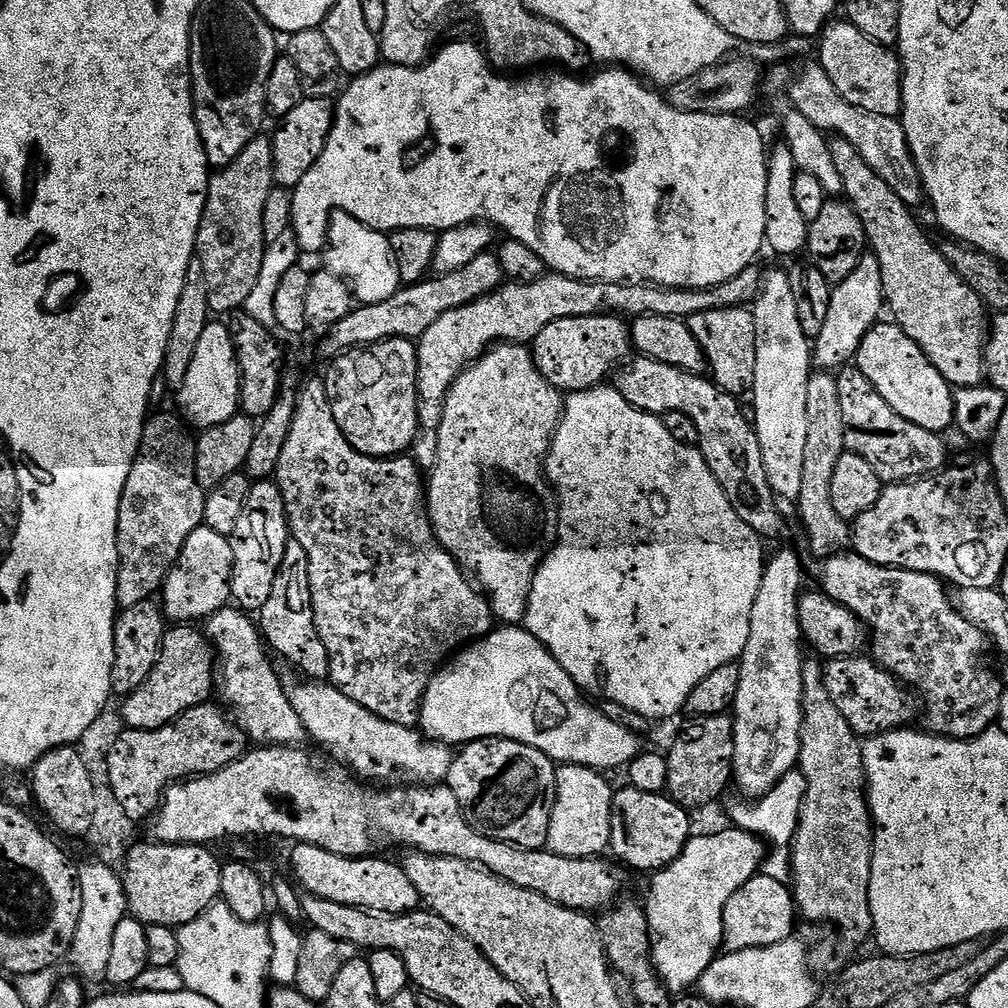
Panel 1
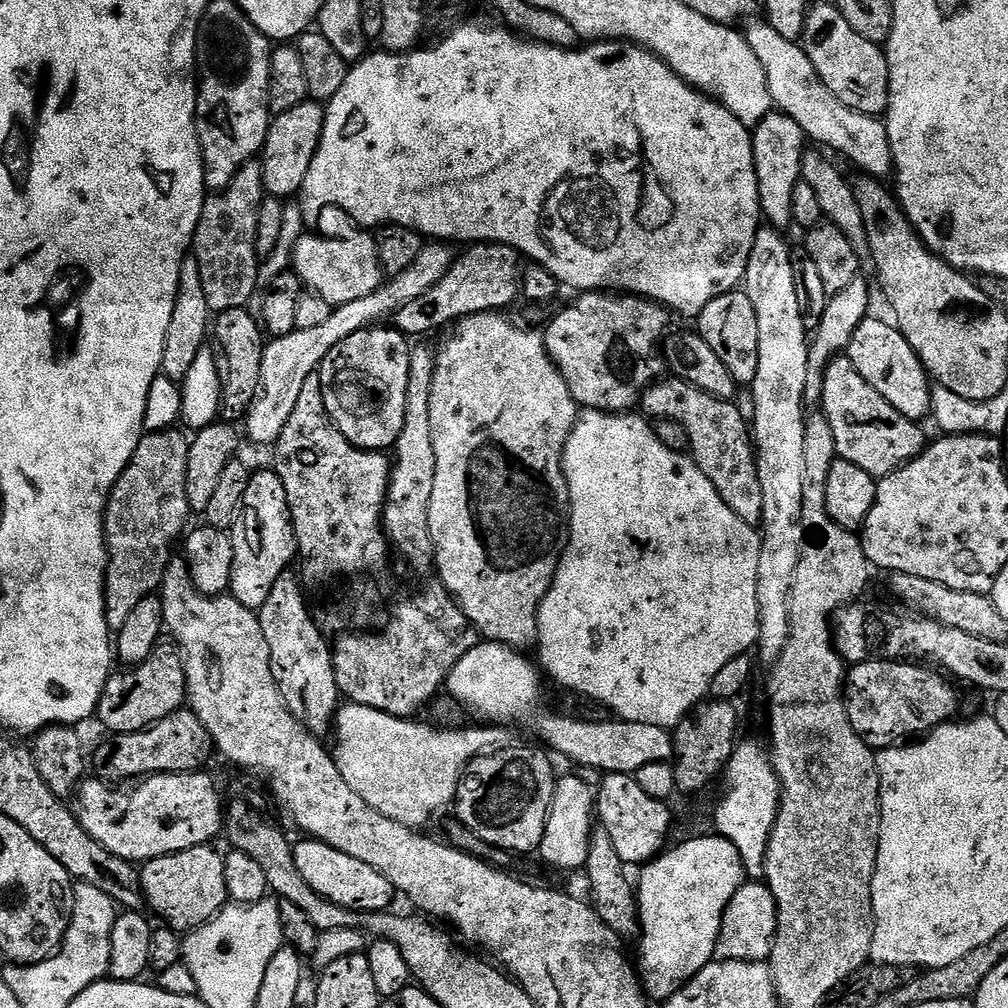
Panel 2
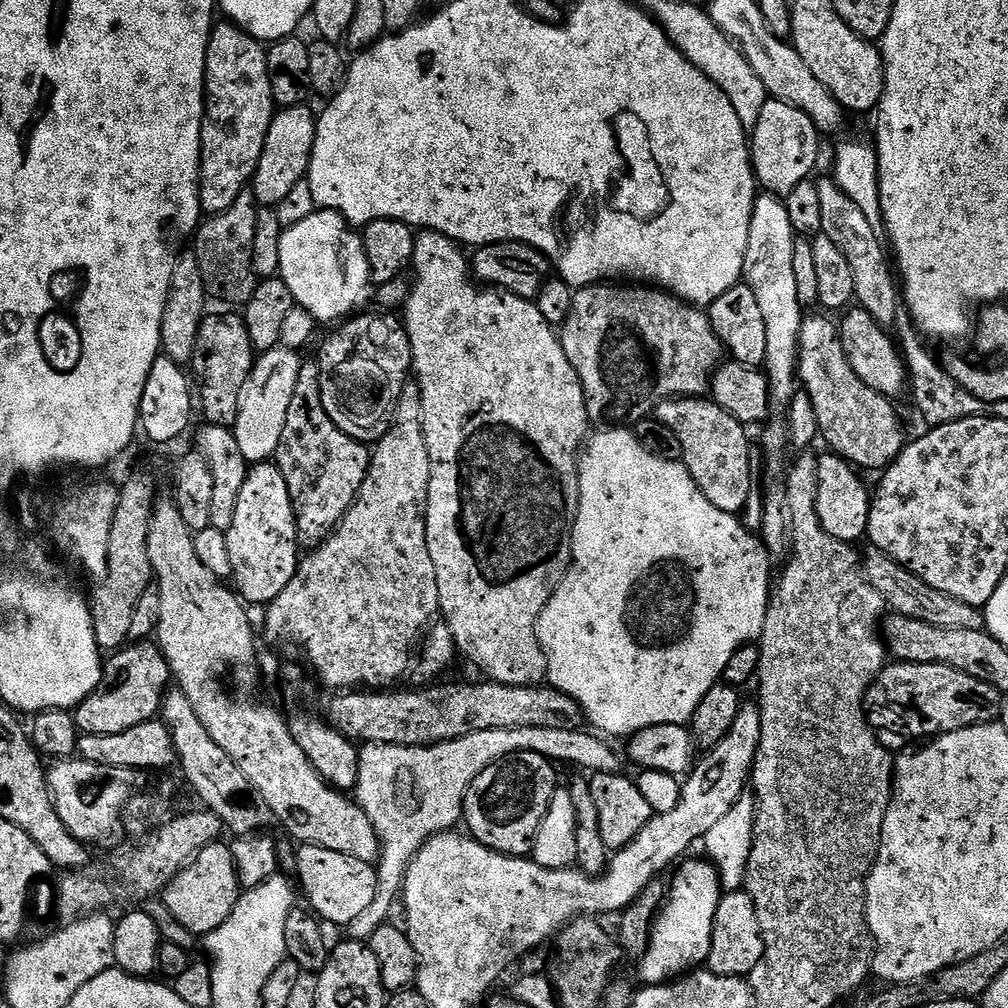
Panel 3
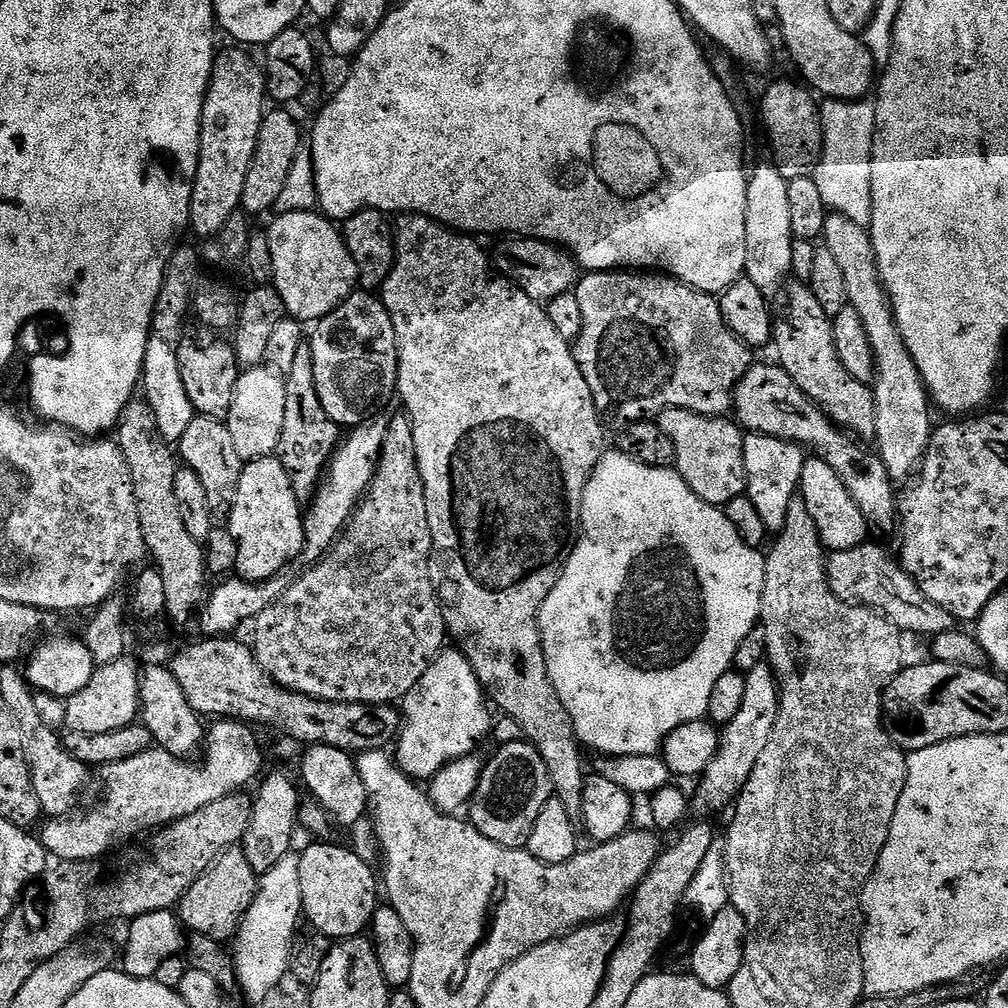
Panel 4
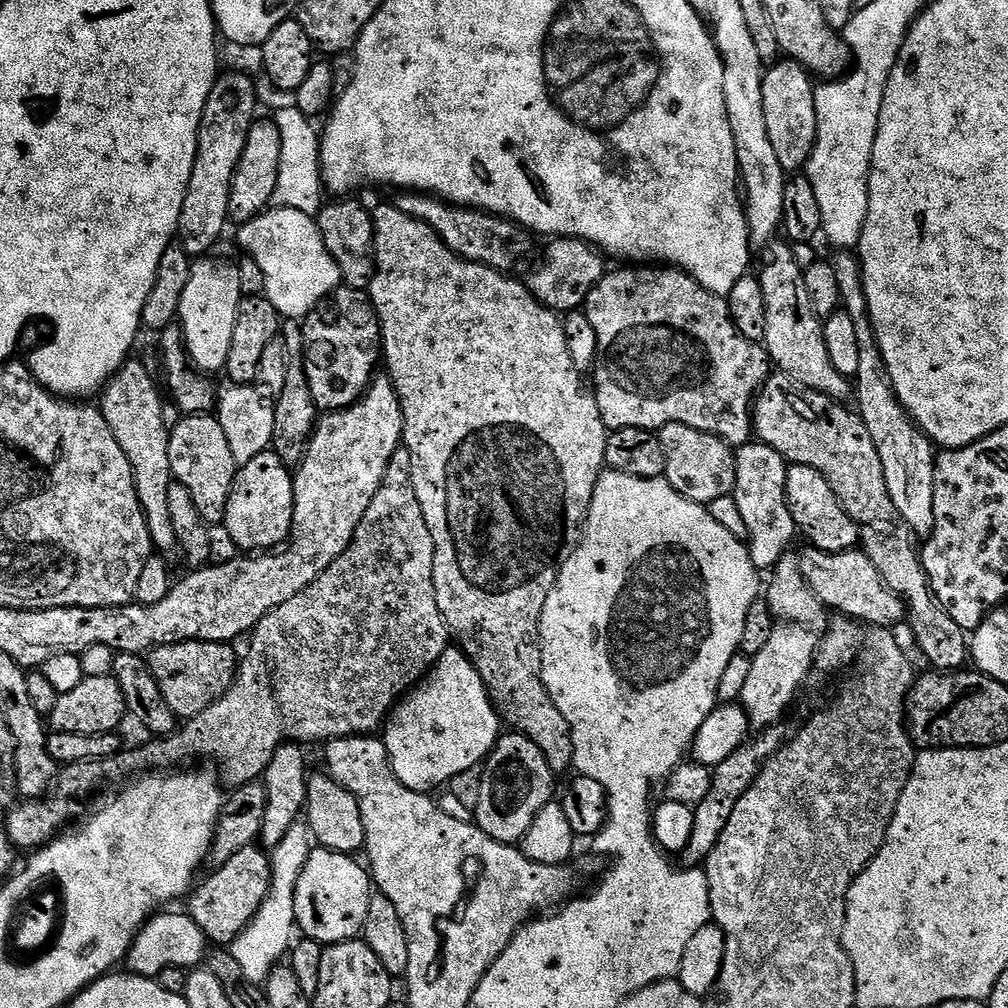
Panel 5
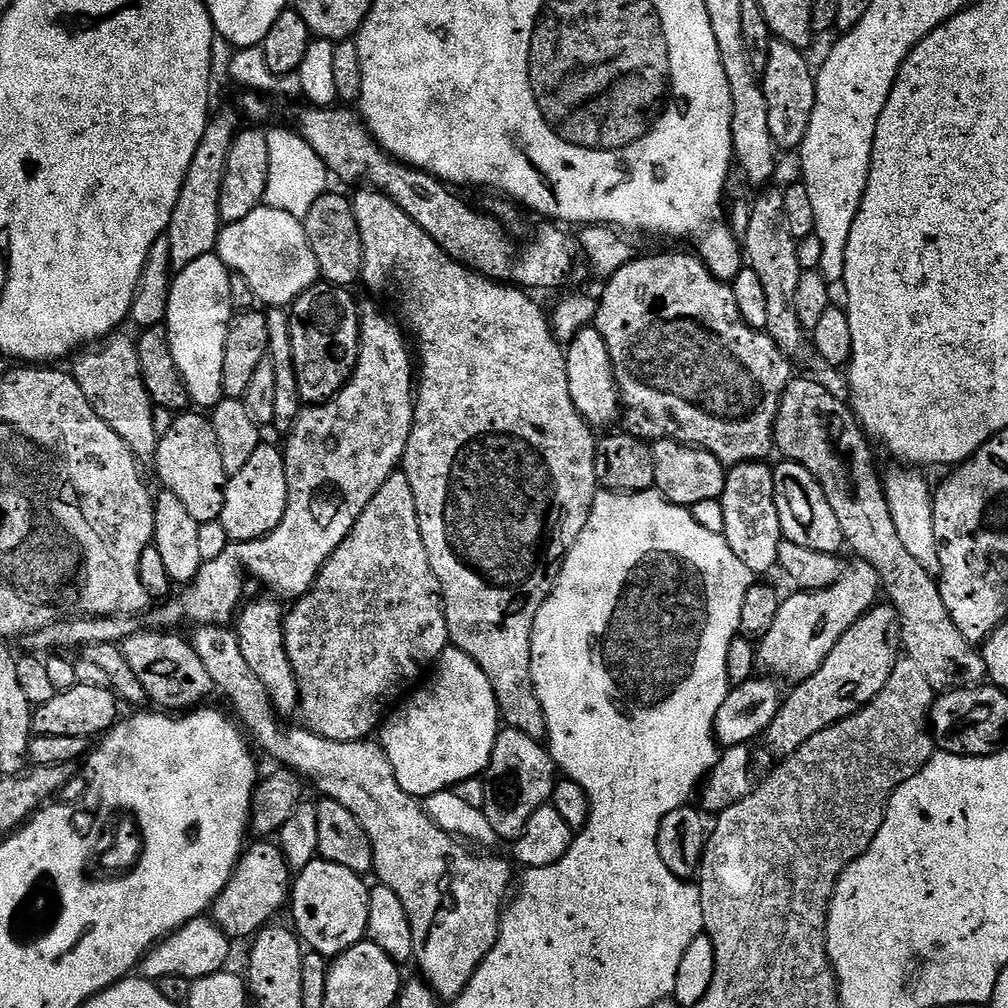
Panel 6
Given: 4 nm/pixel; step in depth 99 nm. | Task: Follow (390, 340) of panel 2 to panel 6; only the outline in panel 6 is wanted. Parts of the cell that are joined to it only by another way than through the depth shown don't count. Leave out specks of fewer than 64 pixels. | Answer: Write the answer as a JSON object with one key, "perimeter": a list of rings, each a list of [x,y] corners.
{"perimeter":[[[327,282],[317,283],[315,288],[306,290],[291,305],[288,321],[294,350],[294,366],[298,374],[298,390],[305,405],[315,406],[333,400],[344,389],[356,361],[360,358],[360,313],[361,305],[356,305],[353,293],[347,288],[338,288]]]}

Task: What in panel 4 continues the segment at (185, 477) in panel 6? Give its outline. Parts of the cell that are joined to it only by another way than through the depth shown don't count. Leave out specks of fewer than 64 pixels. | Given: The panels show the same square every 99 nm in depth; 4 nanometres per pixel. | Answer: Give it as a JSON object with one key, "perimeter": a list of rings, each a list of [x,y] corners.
{"perimeter":[[[195,415],[178,443],[178,456],[183,467],[198,474],[198,479],[206,490],[206,502],[212,511],[213,525],[227,525],[234,506],[234,494],[238,494],[238,478],[245,465],[238,449],[234,447],[234,437],[230,435],[227,423],[209,416]]]}

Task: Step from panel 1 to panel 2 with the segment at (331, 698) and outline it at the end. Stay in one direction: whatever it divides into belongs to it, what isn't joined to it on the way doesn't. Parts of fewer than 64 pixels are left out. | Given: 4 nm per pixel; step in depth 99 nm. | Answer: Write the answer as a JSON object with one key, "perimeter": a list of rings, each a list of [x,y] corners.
{"perimeter":[[[351,702],[341,703],[340,707],[336,709],[336,719],[334,721],[334,737],[336,736],[334,759],[343,780],[346,781],[346,786],[350,786],[350,790],[354,790],[354,794],[358,794],[358,798],[362,798],[362,802],[366,802],[366,806],[374,806],[374,810],[378,810],[378,814],[386,814],[386,818],[390,818],[399,824],[404,824],[407,828],[420,830],[425,827],[423,824],[430,823],[439,812],[444,812],[447,808],[449,811],[453,807],[460,780],[463,778],[464,770],[471,760],[477,760],[479,756],[490,752],[501,752],[503,748],[511,748],[514,740],[512,740],[513,729],[508,726],[476,726],[480,728],[460,728],[457,732],[444,732],[448,730],[441,730],[436,726],[431,726],[432,728],[430,728],[426,724],[415,724],[416,722],[412,718],[391,716],[382,710],[374,710],[370,706],[362,706]]]}

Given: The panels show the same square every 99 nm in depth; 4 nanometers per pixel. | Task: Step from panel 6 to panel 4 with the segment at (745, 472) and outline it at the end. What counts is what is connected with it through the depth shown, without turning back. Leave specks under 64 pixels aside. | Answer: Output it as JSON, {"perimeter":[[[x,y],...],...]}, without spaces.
{"perimeter":[[[747,433],[743,442],[743,466],[746,468],[747,486],[745,495],[748,495],[758,516],[762,520],[767,531],[779,532],[785,526],[786,511],[790,502],[795,499],[799,491],[802,476],[802,466],[805,465],[807,455],[805,449],[789,440],[773,440],[766,435]]]}

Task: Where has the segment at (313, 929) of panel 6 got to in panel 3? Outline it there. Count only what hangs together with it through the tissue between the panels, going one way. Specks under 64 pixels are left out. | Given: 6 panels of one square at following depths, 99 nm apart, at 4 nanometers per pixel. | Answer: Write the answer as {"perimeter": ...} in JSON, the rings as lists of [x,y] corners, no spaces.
{"perimeter":[[[313,844],[303,845],[296,852],[294,872],[295,875],[300,875],[300,884],[304,887],[305,898],[308,899],[307,907],[324,922],[329,920],[332,924],[346,926],[359,913],[365,913],[376,897],[375,867],[334,850],[326,850]]]}

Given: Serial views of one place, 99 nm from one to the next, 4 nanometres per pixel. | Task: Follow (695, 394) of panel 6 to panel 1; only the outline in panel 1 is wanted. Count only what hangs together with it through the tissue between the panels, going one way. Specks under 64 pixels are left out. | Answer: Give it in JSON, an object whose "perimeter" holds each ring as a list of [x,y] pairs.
{"perimeter":[[[615,314],[606,316],[587,316],[586,318],[562,318],[558,322],[550,322],[536,340],[531,341],[530,351],[542,378],[550,382],[562,394],[581,392],[587,388],[598,388],[605,383],[604,380],[613,375],[614,370],[629,359],[633,351],[630,328],[621,317]]]}

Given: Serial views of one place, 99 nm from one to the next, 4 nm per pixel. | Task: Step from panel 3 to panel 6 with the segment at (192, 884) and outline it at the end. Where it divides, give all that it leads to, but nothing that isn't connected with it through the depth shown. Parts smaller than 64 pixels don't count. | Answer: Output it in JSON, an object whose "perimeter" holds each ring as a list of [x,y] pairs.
{"perimeter":[[[252,842],[240,853],[240,860],[236,869],[232,871],[230,882],[218,894],[212,903],[210,918],[233,942],[247,941],[255,937],[257,932],[269,927],[272,920],[280,911],[285,911],[290,900],[290,893],[294,883],[293,869],[288,867],[288,860],[284,857],[279,843]]]}

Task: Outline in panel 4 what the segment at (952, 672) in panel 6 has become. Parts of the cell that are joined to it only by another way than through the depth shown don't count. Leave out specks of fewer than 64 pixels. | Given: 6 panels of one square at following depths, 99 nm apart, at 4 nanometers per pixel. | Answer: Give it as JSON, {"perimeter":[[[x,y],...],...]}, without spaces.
{"perimeter":[[[753,363],[750,370],[738,382],[734,393],[734,416],[745,433],[772,437],[773,440],[789,440],[810,450],[811,455],[822,458],[826,466],[834,466],[834,474],[842,480],[842,486],[850,492],[850,498],[858,504],[858,510],[868,519],[873,529],[888,532],[898,524],[898,496],[892,487],[892,475],[880,461],[875,451],[863,448],[843,428],[836,427],[828,416],[786,374],[779,363]]]}

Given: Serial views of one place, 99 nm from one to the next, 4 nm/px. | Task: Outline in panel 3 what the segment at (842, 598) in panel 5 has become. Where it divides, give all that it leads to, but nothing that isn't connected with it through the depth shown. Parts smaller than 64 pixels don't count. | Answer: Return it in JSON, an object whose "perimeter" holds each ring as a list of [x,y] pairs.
{"perimeter":[[[865,551],[862,556],[864,574],[874,586],[878,594],[882,594],[885,605],[895,615],[914,618],[918,622],[930,622],[930,626],[942,626],[950,630],[981,630],[984,628],[984,613],[979,608],[970,606],[950,594],[942,594],[942,590],[934,590],[934,586],[926,586],[922,578],[918,578],[910,570],[896,564],[884,552]]]}

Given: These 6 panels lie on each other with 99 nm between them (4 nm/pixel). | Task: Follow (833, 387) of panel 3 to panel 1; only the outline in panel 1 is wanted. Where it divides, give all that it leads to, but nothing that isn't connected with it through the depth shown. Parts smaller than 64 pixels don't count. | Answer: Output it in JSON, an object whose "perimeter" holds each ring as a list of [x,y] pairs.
{"perimeter":[[[856,370],[848,371],[836,381],[838,402],[842,406],[845,449],[858,454],[858,458],[866,458],[882,482],[911,482],[943,472],[949,463],[945,437],[938,432],[922,430],[922,426],[914,426],[914,422],[906,422],[906,418],[870,386],[865,376]]]}

